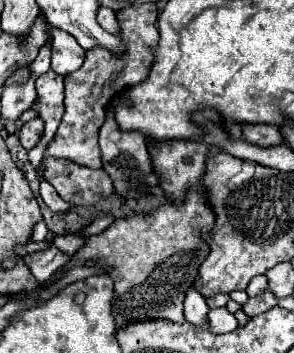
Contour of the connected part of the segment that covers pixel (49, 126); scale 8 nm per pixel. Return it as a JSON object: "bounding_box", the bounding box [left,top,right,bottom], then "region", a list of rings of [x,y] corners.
{"bounding_box":[28,72,64,168],"region":[[[46,72],[36,79],[35,87],[38,94],[38,100],[32,106],[32,109],[40,112],[42,120],[46,122],[46,130],[44,136],[40,140],[40,144],[36,148],[32,148],[28,152],[28,160],[34,168],[38,168],[42,156],[44,156],[44,148],[50,144],[50,140],[56,134],[56,128],[62,120],[62,112],[64,112],[64,78],[58,76],[56,72]]]}

